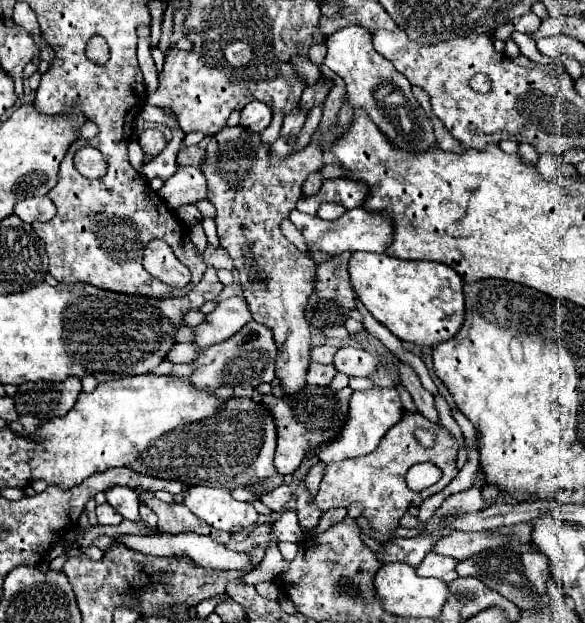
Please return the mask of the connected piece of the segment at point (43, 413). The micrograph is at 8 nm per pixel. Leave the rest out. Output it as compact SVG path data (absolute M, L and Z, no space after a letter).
M70 376L64 382L26 382L18 386L16 410L18 414L30 414L38 420L50 420L64 416L80 394L80 378Z

